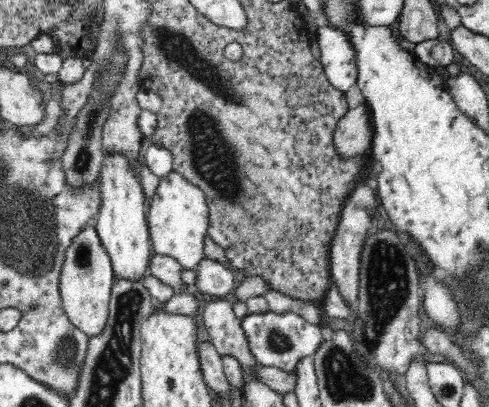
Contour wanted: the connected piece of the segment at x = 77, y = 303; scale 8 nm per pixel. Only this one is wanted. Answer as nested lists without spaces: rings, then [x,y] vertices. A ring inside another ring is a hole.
[[[91,223],[74,238],[66,251],[59,284],[63,309],[70,322],[89,337],[100,336],[106,328],[114,274],[111,256],[102,246],[100,237]]]

